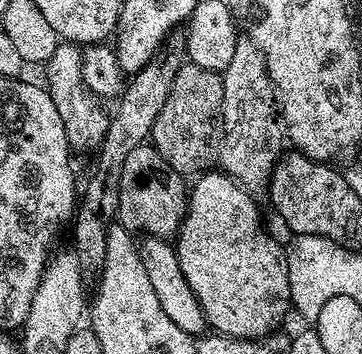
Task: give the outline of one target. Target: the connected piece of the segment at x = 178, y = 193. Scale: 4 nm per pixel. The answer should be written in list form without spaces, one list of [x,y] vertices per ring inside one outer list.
[[[143,145],[127,154],[122,167],[115,218],[119,226],[141,236],[172,237],[180,230],[180,223],[184,220],[184,213],[188,210],[188,197],[185,176],[179,175],[156,152],[155,147]]]

